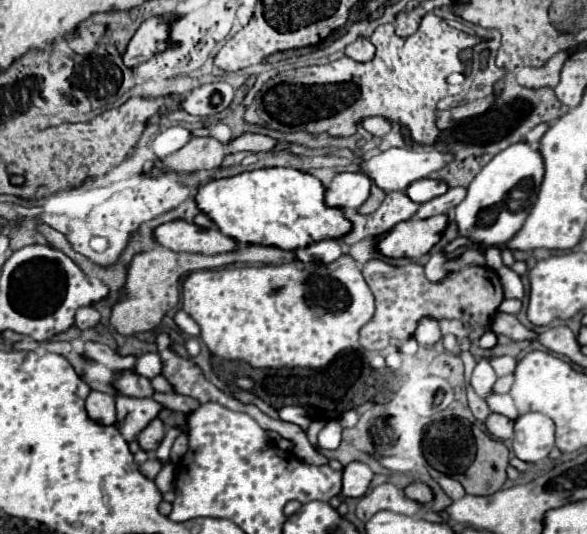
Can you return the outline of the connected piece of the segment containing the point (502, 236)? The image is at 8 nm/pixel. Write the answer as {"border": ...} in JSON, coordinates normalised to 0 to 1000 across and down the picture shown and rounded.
{"border":[[[884,264],[860,283],[847,287],[802,339],[796,369],[775,388],[779,433],[819,459],[860,459],[891,425],[925,335],[922,287]]]}

